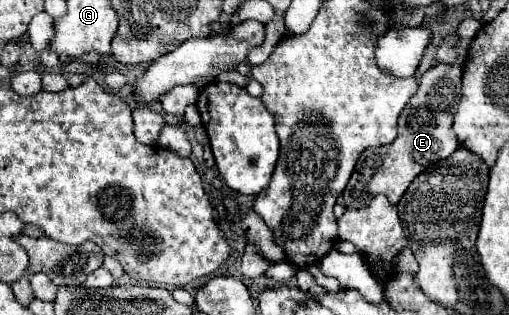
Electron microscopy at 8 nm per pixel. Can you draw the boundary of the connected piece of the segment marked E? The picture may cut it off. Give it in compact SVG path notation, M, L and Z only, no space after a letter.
M475 18L463 20L457 32L459 32L457 64L453 66L439 64L421 76L419 90L413 94L413 98L407 102L407 106L399 116L399 134L395 142L381 148L369 148L361 154L353 170L353 176L349 178L349 184L343 190L345 206L349 208L363 206L377 194L385 194L391 204L397 204L403 192L413 182L413 178L417 178L423 170L427 170L427 166L433 166L435 162L447 158L451 152L459 148L459 140L455 138L451 122L457 104L461 100L461 58L467 54L471 40L479 32L479 20Z

